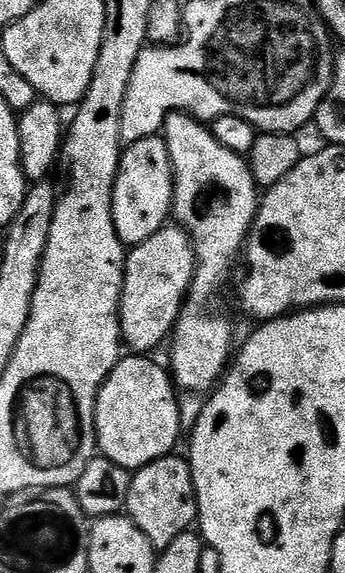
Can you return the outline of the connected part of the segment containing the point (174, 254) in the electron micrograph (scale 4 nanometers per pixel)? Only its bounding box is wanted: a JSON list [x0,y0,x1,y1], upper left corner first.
[120,225,196,353]

